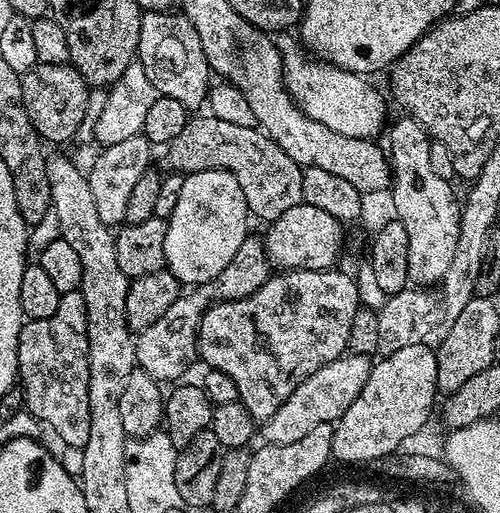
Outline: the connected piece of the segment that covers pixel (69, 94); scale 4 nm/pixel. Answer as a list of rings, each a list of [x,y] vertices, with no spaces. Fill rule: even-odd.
[[[37,62],[29,72],[20,78],[22,86],[22,102],[26,106],[26,114],[30,114],[30,122],[40,135],[41,141],[52,144],[64,144],[71,136],[80,131],[82,122],[88,119],[87,82],[78,74],[71,63],[42,64]],[[49,140],[49,141],[48,141]]]

